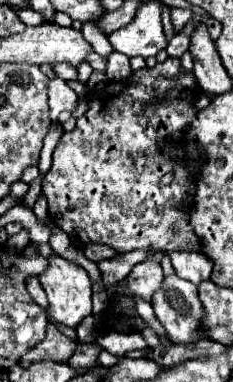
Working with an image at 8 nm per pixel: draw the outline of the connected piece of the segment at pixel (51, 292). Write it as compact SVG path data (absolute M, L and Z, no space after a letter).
M51 254L47 270L41 272L37 278L39 278L41 288L47 294L49 312L51 312L51 318L55 322L59 322L63 326L69 326L69 328L77 328L77 324L87 314L91 314L91 294L93 294L91 292L91 280L89 280L87 272L79 264L69 262L65 258L61 258L59 254Z

